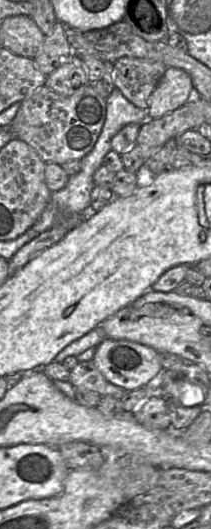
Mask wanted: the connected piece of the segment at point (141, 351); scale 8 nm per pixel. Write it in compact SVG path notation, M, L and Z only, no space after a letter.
M110 338L95 348L92 361L110 383L126 391L144 387L162 368L155 349Z

